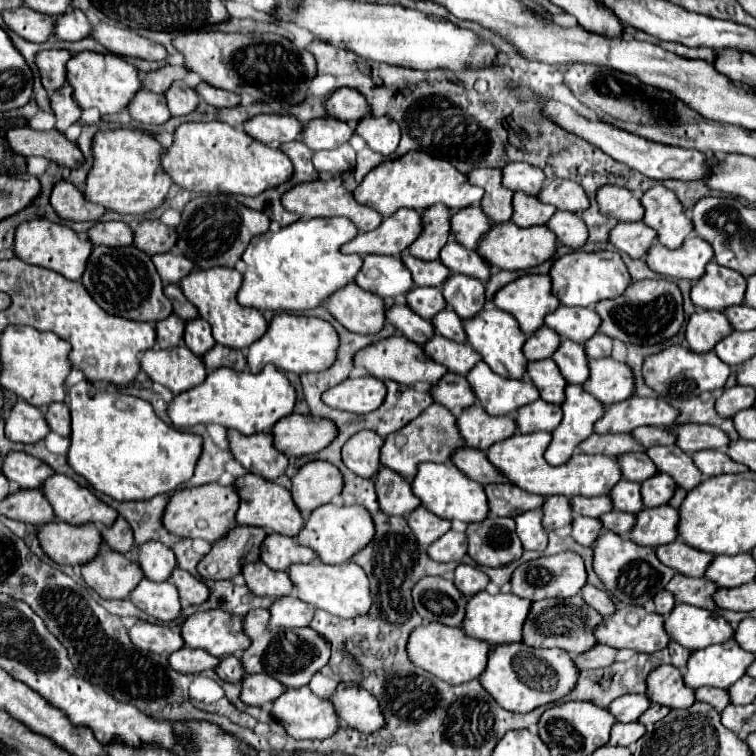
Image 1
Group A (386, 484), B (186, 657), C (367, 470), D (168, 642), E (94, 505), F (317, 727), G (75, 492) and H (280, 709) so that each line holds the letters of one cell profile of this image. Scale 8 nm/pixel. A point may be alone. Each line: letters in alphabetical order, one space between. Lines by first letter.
A
B
C
D
E G
F H

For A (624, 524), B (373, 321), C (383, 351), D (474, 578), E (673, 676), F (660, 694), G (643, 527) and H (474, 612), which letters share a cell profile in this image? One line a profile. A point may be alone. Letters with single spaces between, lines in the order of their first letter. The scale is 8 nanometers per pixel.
A
B
C
D
E F
G
H

